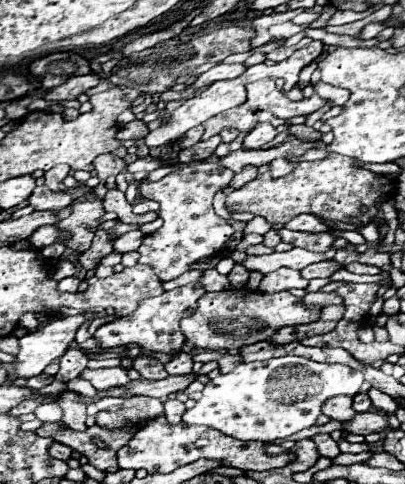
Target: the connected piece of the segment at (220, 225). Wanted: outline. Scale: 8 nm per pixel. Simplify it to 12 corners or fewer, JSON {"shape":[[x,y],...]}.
{"shape":[[215,160],[183,166],[143,198],[163,226],[143,238],[139,264],[167,282],[217,256],[233,226],[213,196],[233,172]]}

